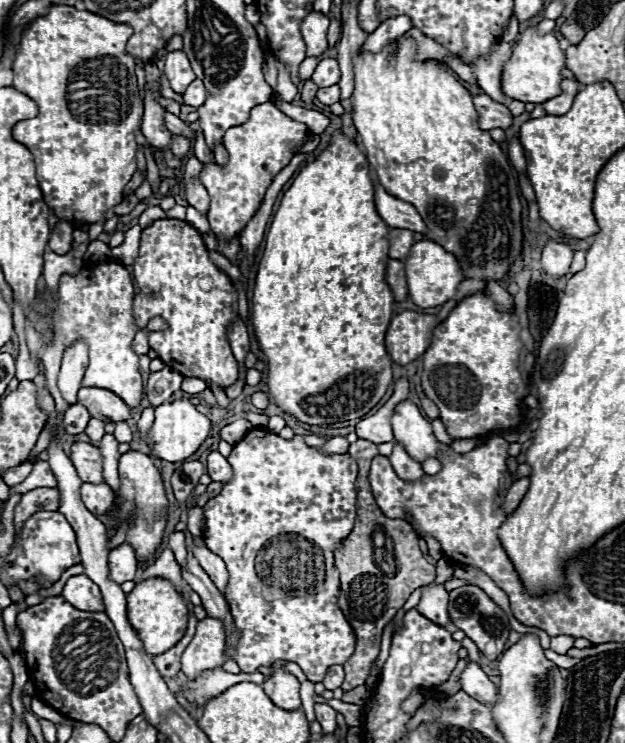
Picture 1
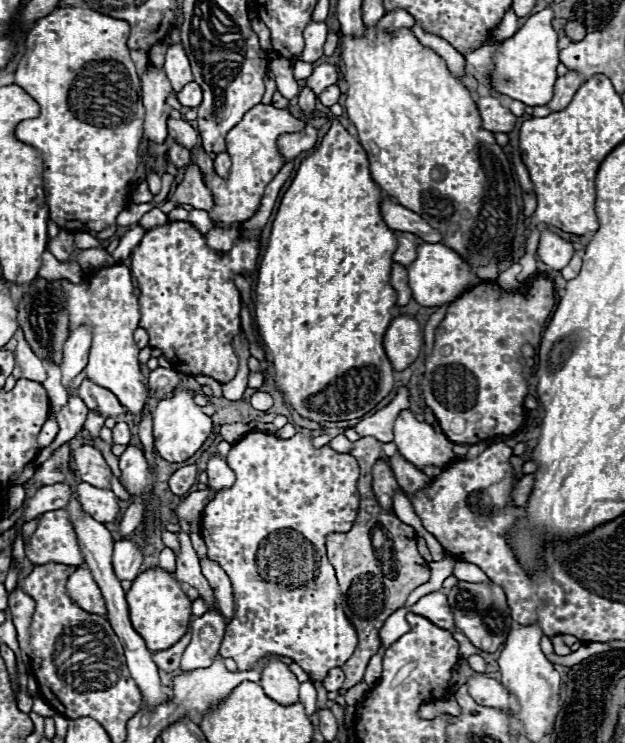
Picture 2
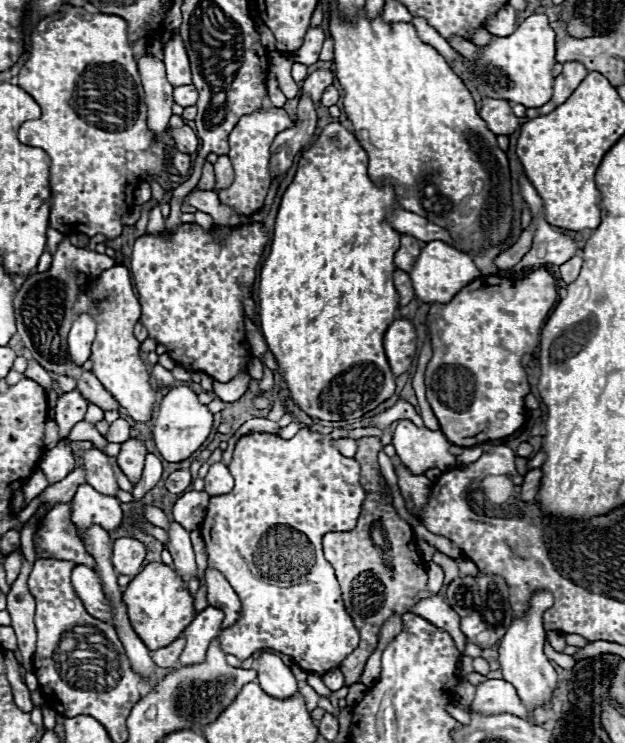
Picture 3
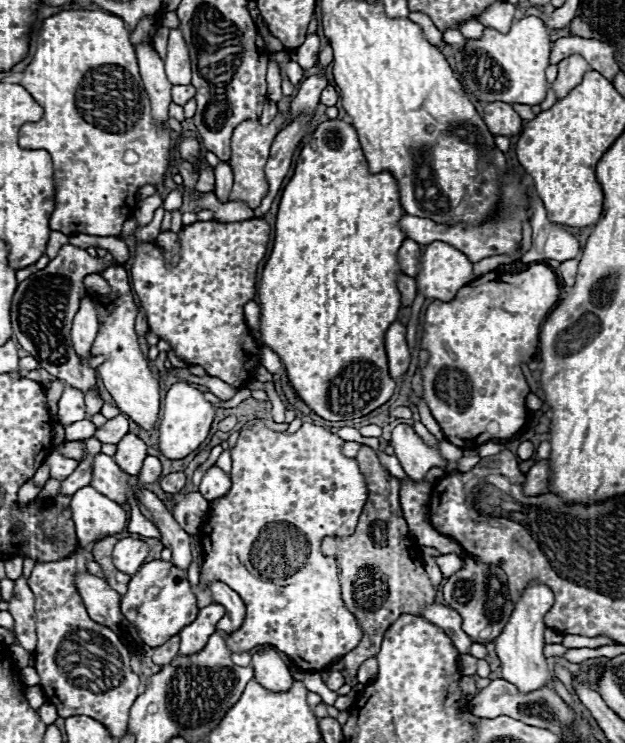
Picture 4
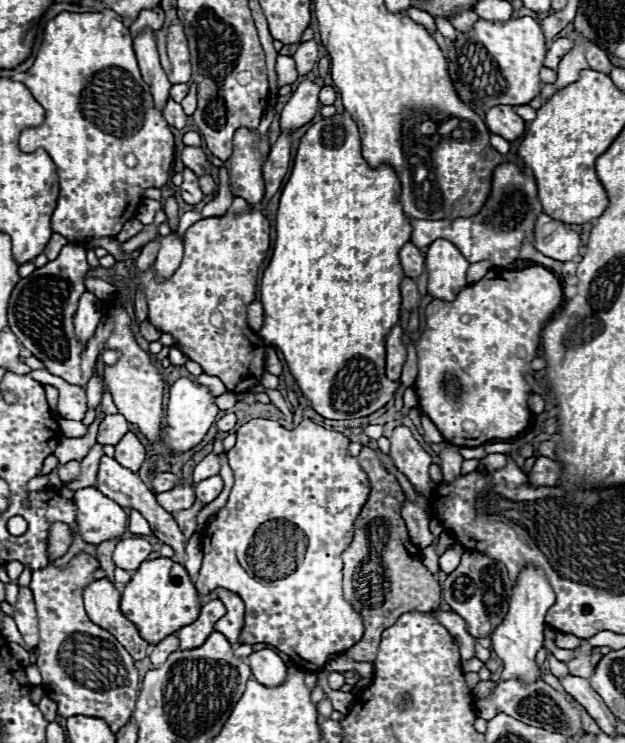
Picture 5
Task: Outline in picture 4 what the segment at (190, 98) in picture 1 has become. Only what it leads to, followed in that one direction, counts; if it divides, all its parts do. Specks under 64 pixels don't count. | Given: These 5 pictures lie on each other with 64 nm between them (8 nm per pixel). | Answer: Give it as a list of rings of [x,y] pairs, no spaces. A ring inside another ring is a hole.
[[[172,86],[172,102],[184,106],[194,96],[194,86]]]

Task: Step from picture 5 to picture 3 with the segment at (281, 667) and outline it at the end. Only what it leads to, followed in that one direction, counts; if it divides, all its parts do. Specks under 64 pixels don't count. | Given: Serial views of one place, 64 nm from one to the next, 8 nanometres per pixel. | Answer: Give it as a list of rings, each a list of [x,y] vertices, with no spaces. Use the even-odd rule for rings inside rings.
[[[262,652],[258,658],[258,682],[262,690],[274,698],[290,698],[298,690],[298,682],[290,668],[270,652]]]

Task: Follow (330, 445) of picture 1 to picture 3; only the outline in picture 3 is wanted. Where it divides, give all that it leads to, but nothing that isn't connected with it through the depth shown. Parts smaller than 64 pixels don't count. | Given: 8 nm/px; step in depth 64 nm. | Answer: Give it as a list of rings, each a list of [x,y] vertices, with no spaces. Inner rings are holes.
[[[340,438],[340,440],[336,442],[336,446],[338,446],[338,450],[340,450],[344,456],[348,456],[348,458],[352,458],[352,456],[356,454],[356,450],[358,450],[356,440],[350,440],[350,438]]]

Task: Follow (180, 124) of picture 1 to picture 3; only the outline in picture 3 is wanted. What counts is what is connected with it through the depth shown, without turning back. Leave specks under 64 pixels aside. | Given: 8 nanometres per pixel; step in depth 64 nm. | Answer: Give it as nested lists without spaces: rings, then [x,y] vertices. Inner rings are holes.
[[[184,124],[180,130],[170,130],[170,134],[172,134],[174,140],[176,140],[176,148],[182,150],[184,154],[190,154],[190,156],[194,158],[196,150],[198,150],[198,138],[196,138],[196,132]]]

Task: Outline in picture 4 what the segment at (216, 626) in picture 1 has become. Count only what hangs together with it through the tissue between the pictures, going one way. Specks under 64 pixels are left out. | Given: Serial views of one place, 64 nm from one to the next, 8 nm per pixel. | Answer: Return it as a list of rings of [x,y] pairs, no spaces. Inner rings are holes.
[[[216,602],[206,606],[206,608],[200,608],[198,618],[192,624],[184,626],[178,634],[182,640],[180,642],[180,654],[188,656],[188,654],[200,652],[206,646],[210,634],[216,632],[216,624],[224,614],[226,614],[226,610],[222,610],[222,606]]]

